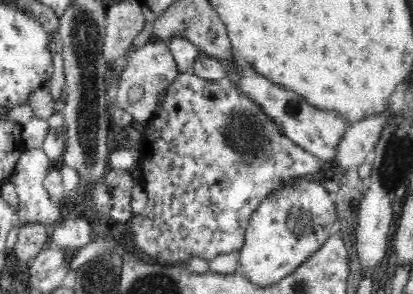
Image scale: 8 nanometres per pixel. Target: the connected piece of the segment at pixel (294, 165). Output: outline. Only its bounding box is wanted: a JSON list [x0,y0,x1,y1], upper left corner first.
[125,73,321,265]

